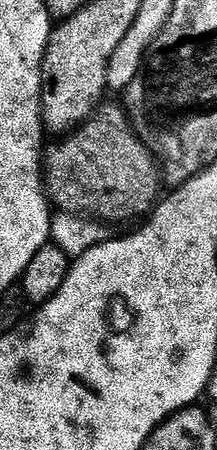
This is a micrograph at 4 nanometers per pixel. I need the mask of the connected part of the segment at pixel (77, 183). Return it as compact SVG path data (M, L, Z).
M105 102L92 118L81 123L57 147L47 148L42 159L42 178L46 184L46 194L53 204L56 203L61 212L79 213L105 224L124 223L127 219L147 216L155 208L161 198L161 168L144 143L137 138L132 125L128 121L123 106Z

